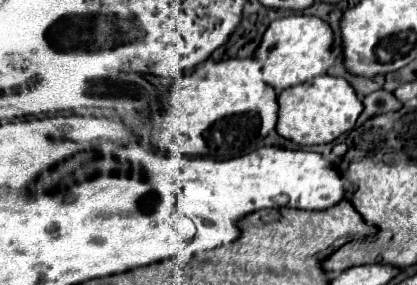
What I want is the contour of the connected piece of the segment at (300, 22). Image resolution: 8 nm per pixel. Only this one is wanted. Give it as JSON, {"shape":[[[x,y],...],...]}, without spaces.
{"shape":[[[288,16],[288,18],[280,18],[274,20],[264,36],[260,46],[254,52],[254,60],[260,64],[262,68],[262,76],[266,84],[272,84],[272,88],[276,88],[276,92],[308,82],[320,74],[324,74],[328,70],[328,66],[332,64],[332,30],[330,26],[316,18],[316,16]]]}

